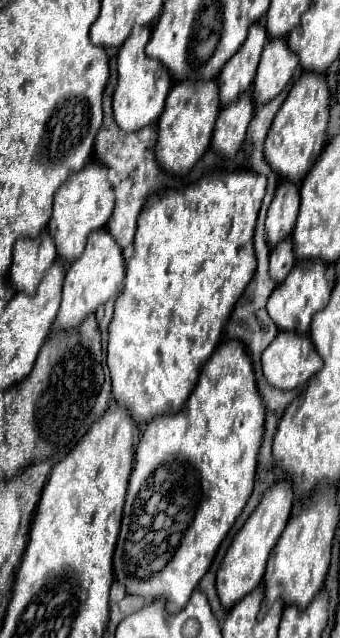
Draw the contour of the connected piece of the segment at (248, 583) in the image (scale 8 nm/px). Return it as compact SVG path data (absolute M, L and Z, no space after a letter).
M278 482L272 488L268 488L256 510L242 526L240 534L230 544L216 576L216 590L224 610L230 610L238 600L242 600L246 594L250 594L250 590L254 590L262 582L266 560L288 522L288 516L292 512L292 502L294 502L294 494L290 490L290 482Z

